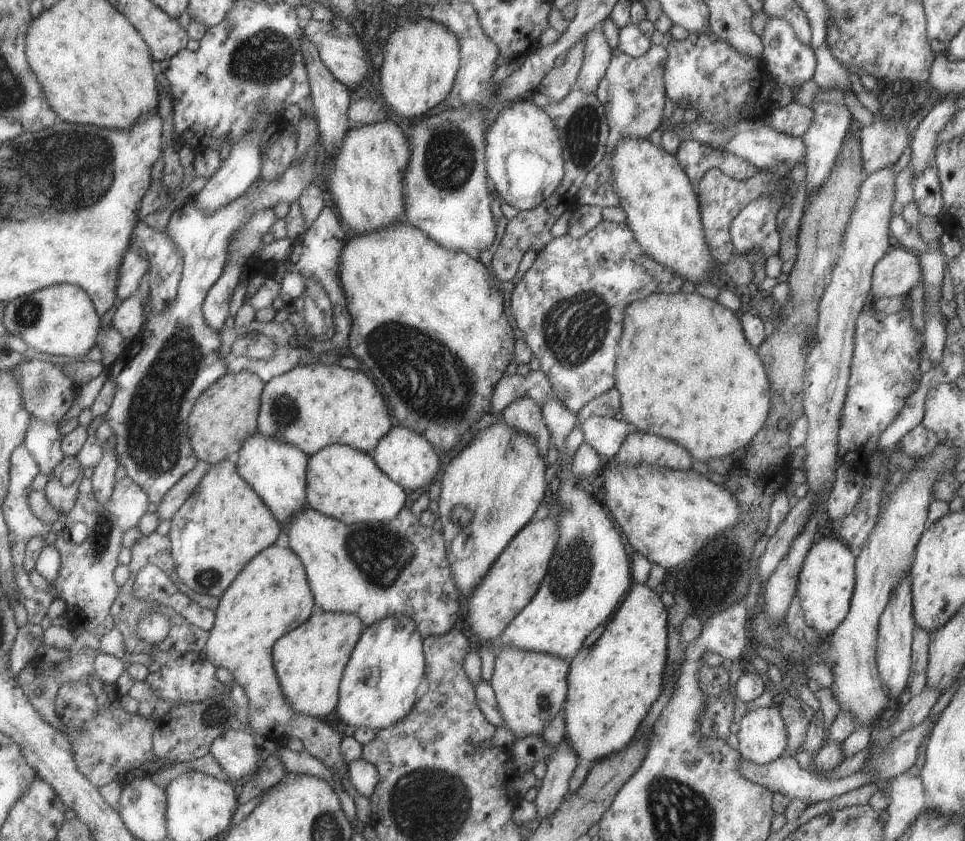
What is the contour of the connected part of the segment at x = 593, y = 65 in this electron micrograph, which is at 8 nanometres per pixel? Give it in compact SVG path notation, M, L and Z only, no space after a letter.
M600 25L592 28L584 36L584 42L586 42L584 61L575 88L588 92L588 94L596 94L598 84L604 78L610 65L612 49L608 45L604 30Z

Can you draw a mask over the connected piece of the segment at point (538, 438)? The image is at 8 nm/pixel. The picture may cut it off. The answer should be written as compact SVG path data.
M528 396L515 398L504 408L502 422L504 426L510 426L510 430L518 430L518 434L528 434L534 438L546 466L549 466L547 454L551 445L550 432L544 423L540 404Z

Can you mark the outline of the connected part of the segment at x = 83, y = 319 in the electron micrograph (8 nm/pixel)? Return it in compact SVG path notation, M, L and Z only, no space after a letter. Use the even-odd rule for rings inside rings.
M56 284L6 303L3 324L8 333L20 337L38 353L78 358L98 345L101 319L89 294L80 286Z

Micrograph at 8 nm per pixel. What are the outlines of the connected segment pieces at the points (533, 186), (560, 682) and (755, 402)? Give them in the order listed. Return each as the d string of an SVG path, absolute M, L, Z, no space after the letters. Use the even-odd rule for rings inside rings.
M520 96L516 104L512 102L510 108L504 108L496 122L490 124L485 136L487 174L494 189L507 204L518 211L529 211L544 202L553 192L556 192L562 178L564 178L564 158L562 158L562 144L558 130L552 118L534 104L530 98Z
M508 646L493 649L496 667L489 683L506 728L514 734L515 740L530 734L543 734L556 714L565 708L570 661L552 654L528 652Z
M694 291L692 294L652 294L648 298L642 298L632 302L626 308L624 316L624 332L620 340L617 358L616 358L616 389L620 394L620 412L622 412L625 421L634 426L632 432L620 450L613 457L614 464L618 466L640 466L648 464L650 466L664 467L670 470L690 470L694 460L710 460L710 458L722 458L732 454L738 448L744 448L756 437L756 434L766 424L768 414L770 413L770 382L768 374L762 364L762 360L757 350L752 347L745 338L743 328L738 320L738 316L732 310L721 306L717 300L709 300Z

